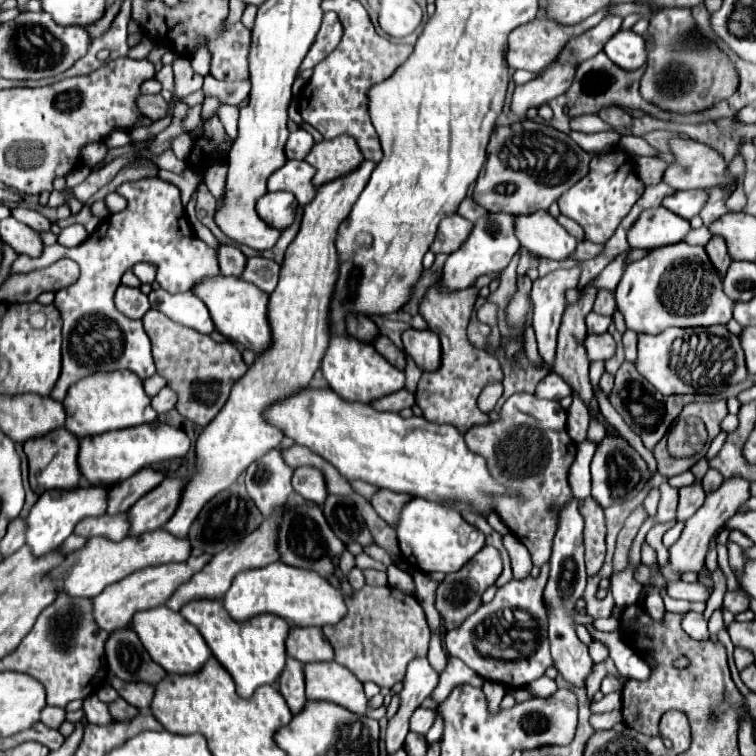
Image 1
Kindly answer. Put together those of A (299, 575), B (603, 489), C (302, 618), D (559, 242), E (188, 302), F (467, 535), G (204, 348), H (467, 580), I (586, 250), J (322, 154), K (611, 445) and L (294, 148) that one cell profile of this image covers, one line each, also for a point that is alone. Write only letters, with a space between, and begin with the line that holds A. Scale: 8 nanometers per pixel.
A C
B K
D
E
F
G
H
I
J
L

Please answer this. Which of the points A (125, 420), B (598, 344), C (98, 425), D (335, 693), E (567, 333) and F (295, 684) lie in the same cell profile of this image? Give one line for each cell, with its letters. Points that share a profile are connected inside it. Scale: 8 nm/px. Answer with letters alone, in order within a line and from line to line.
A C
B
D
E
F

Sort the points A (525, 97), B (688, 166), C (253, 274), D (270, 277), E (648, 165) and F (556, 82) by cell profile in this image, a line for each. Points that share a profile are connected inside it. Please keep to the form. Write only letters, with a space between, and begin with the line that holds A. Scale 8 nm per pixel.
A F
B
C D
E

